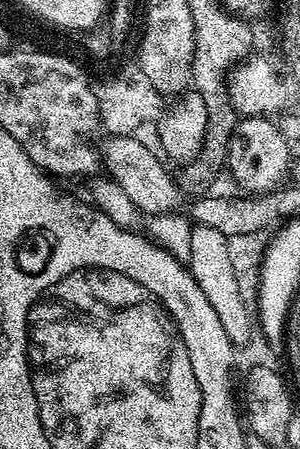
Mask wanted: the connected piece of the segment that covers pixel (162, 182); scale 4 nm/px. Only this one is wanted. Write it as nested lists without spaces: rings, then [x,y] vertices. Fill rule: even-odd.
[[[107,138],[101,142],[101,162],[106,173],[121,186],[143,216],[172,213],[181,195],[180,183],[171,179],[170,172],[163,167],[164,159],[152,150],[139,138]]]

